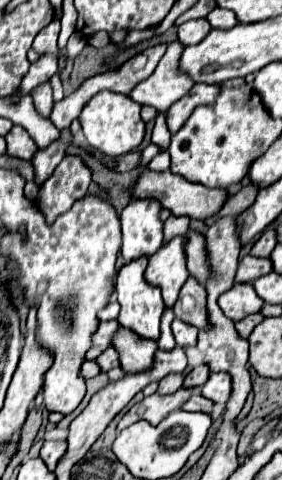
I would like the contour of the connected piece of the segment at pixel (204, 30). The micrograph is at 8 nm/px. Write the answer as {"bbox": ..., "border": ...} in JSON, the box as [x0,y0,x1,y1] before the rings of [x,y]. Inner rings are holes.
{"bbox":[178,19,210,47],"border":[[[194,19],[194,21],[188,21],[184,25],[178,27],[178,41],[188,47],[188,45],[196,45],[200,43],[208,33],[210,33],[210,23],[206,19]]]}

